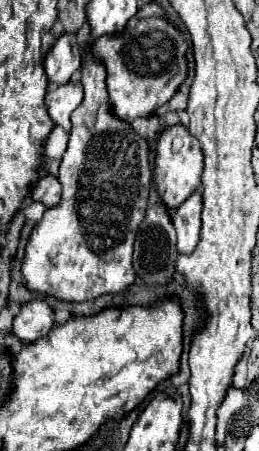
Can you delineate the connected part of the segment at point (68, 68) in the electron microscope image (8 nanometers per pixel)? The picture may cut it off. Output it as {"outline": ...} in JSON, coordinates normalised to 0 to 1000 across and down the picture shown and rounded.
{"outline":[[[239,75],[216,89],[216,98],[178,124],[170,151],[178,151],[185,177],[208,186],[255,186],[278,173],[278,164],[309,151],[293,75]]]}

